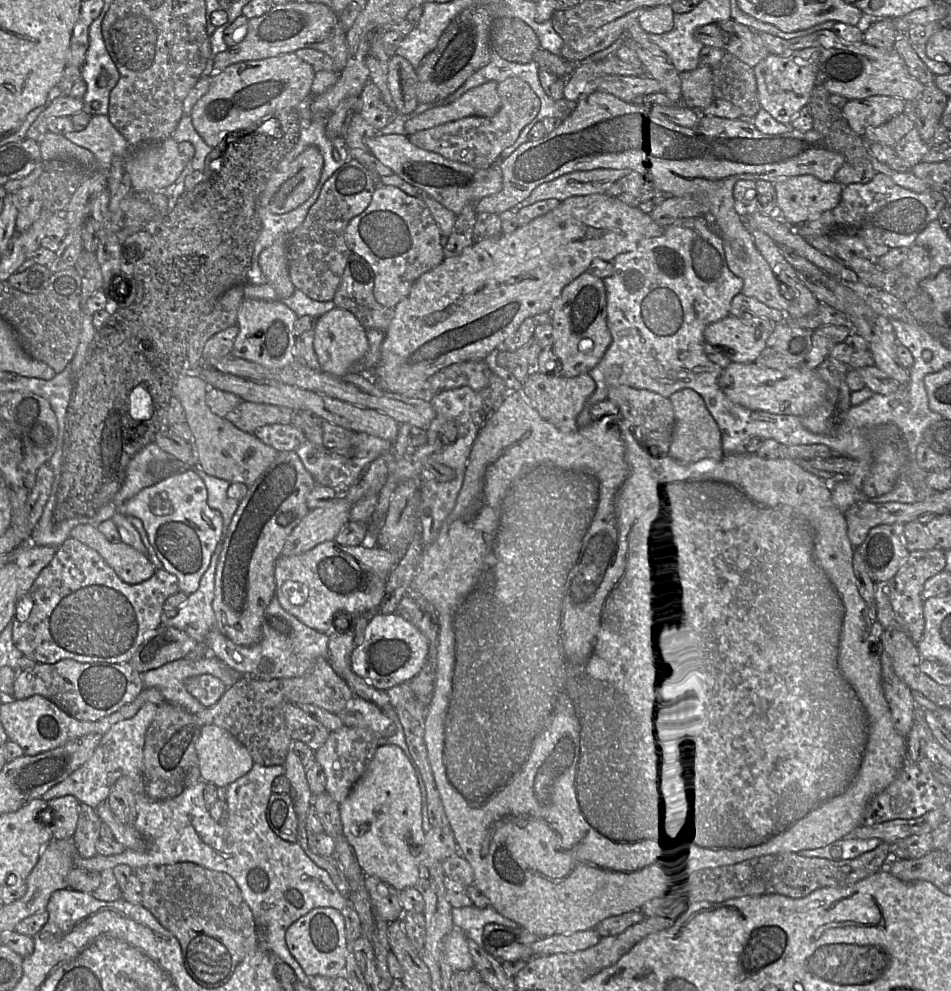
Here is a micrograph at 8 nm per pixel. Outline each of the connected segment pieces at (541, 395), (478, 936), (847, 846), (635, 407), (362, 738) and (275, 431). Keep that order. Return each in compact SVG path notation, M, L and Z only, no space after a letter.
M532 369L523 383L522 393L541 417L562 432L568 433L578 429L577 417L595 389L595 381L589 373L582 373L576 377L567 378L562 375L542 374Z
M467 906L455 908L452 907L452 919L455 928L463 931L468 939L474 940L483 948L483 928L488 923L505 925L510 928L518 928L520 925L501 915L491 906L478 908Z
M843 838L830 845L807 849L798 852L806 857L824 858L829 860L854 859L875 849L882 841L879 839Z
M618 385L609 387L608 399L618 407L621 418L637 442L651 456L668 455L675 424L674 410L669 398L649 390Z
M344 725L330 732L325 744L315 751L315 760L322 766L326 776L325 792L334 801L338 804L345 801L354 785L364 774L378 747L373 733L365 728Z
M290 424L264 425L256 429L253 435L278 452L295 451L301 443L307 441L304 433Z

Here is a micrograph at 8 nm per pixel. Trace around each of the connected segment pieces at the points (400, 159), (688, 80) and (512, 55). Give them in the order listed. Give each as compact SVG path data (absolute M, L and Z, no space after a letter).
M381 134L366 140L368 151L383 165L409 184L424 190L444 207L460 214L468 204L475 204L484 197L502 189L502 172L499 162L486 169L452 161L440 154L424 150L412 144L407 135Z
M699 66L680 73L682 104L693 110L703 111L715 99L712 87L712 69Z
M495 18L490 40L491 48L510 62L529 63L535 51L541 49L533 29L518 18Z

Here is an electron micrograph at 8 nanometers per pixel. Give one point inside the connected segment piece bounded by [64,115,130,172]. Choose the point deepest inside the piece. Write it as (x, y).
(100, 136)

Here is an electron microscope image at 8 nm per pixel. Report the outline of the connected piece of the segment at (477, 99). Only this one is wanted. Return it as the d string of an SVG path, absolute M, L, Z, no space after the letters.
M488 81L471 88L455 101L429 108L405 122L407 135L429 129L464 117L491 117L501 107L501 97L497 91L497 82Z

